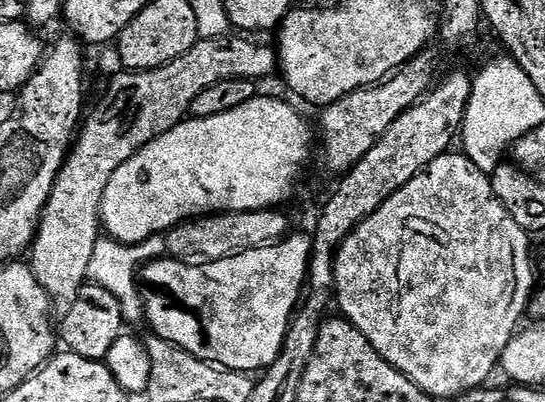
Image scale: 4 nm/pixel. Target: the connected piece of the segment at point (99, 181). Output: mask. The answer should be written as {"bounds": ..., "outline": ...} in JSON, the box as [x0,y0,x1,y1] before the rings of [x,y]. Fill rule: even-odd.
{"bounds":[29,34,276,314],"outline":[[[228,34],[221,38],[209,38],[208,40],[199,39],[199,41],[197,41],[197,43],[185,55],[181,58],[177,58],[173,62],[169,62],[165,66],[154,68],[148,72],[132,72],[130,70],[123,70],[118,74],[112,75],[115,77],[112,78],[111,85],[107,88],[107,93],[100,98],[99,105],[97,105],[92,112],[90,109],[90,111],[86,113],[85,119],[82,121],[81,127],[77,133],[77,139],[74,141],[71,151],[67,153],[67,160],[63,164],[63,169],[59,172],[59,179],[56,180],[55,185],[53,186],[51,197],[49,198],[46,209],[39,221],[37,233],[33,241],[33,247],[29,252],[29,257],[31,256],[31,260],[29,259],[29,266],[33,270],[37,282],[41,282],[41,286],[46,290],[47,296],[51,300],[51,307],[56,313],[62,314],[67,312],[69,306],[73,306],[73,302],[77,302],[77,294],[83,288],[84,284],[88,283],[87,271],[89,270],[89,262],[93,258],[93,250],[97,246],[97,242],[101,239],[101,217],[99,211],[101,210],[101,202],[103,201],[103,195],[105,194],[105,186],[109,186],[109,180],[117,174],[117,170],[121,166],[125,166],[125,162],[129,162],[129,158],[133,158],[149,142],[153,142],[161,134],[173,130],[177,125],[182,124],[184,120],[188,119],[193,98],[197,98],[197,94],[201,94],[201,90],[213,86],[213,82],[221,82],[222,80],[228,80],[229,78],[241,78],[242,80],[262,82],[266,76],[271,76],[274,72],[276,75],[276,49],[272,47],[272,45],[270,48],[267,44],[255,45],[251,40],[254,39],[248,38],[243,34]]]}

